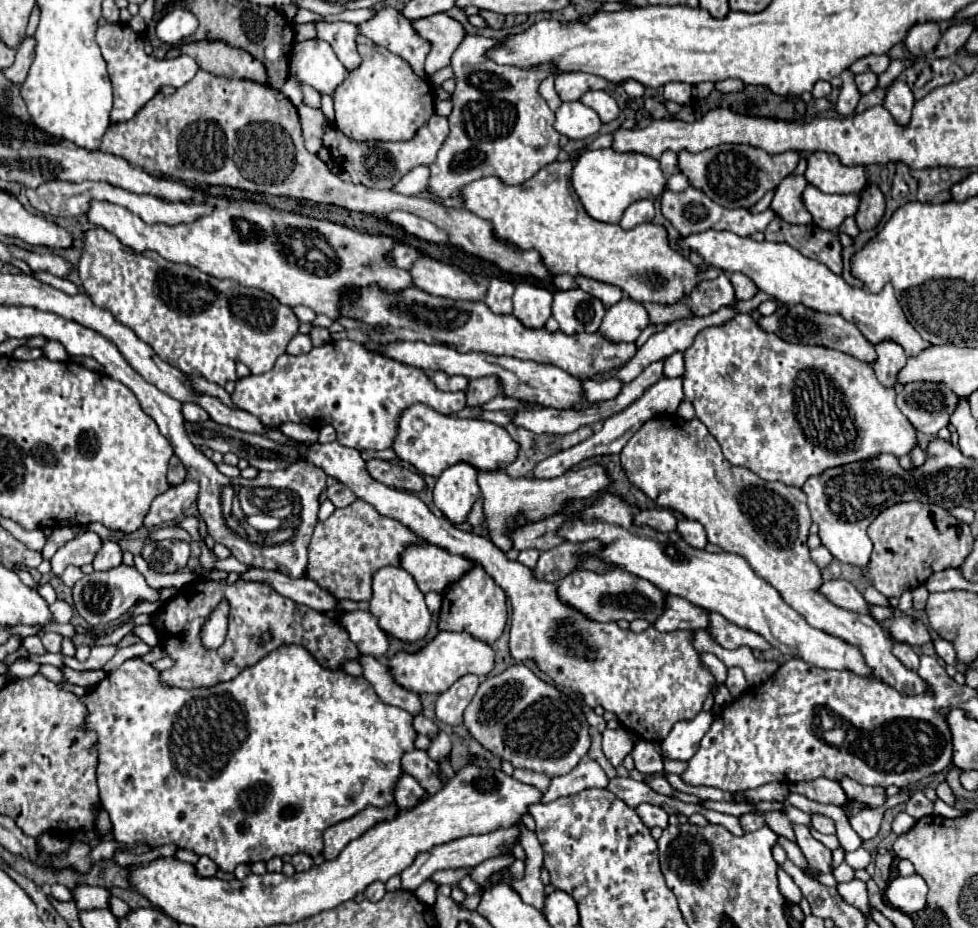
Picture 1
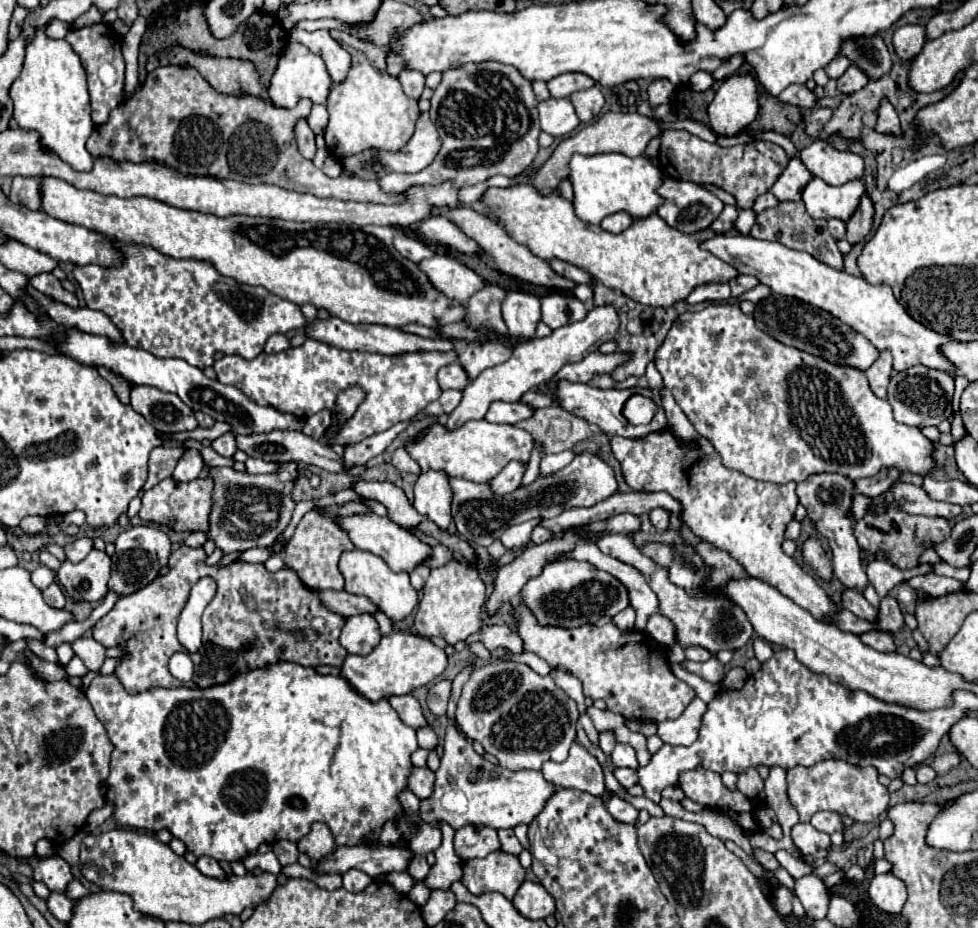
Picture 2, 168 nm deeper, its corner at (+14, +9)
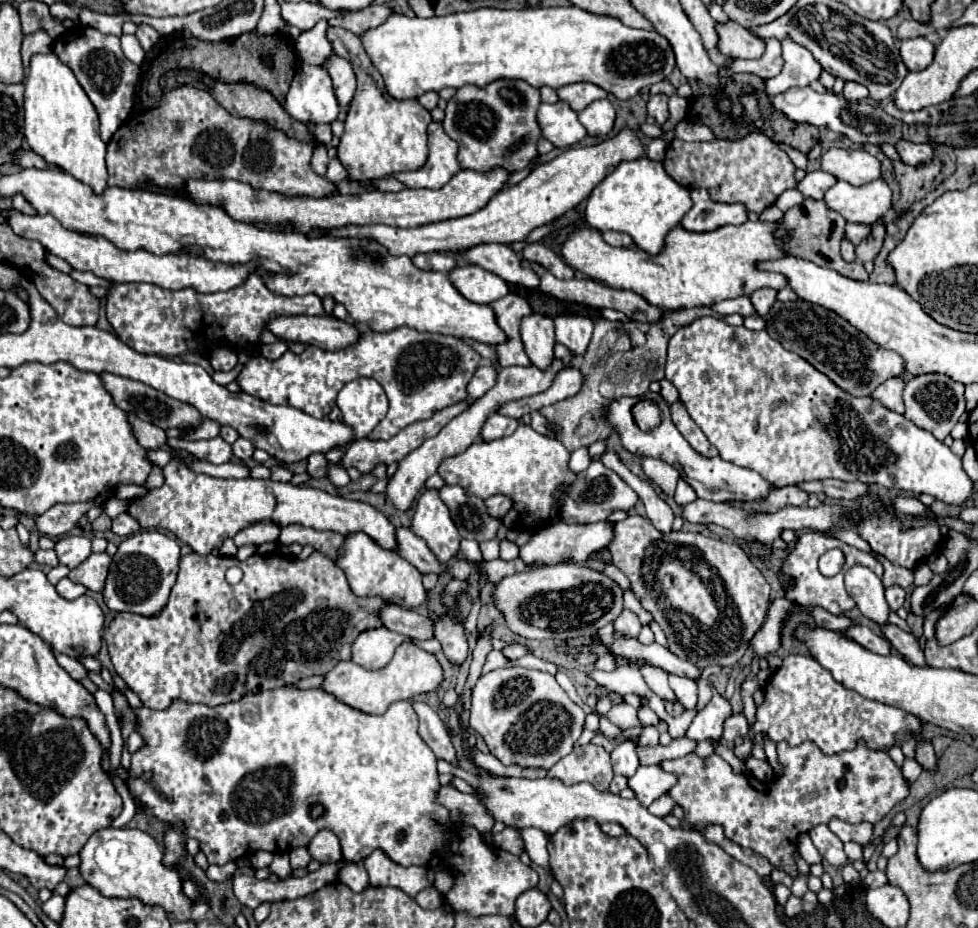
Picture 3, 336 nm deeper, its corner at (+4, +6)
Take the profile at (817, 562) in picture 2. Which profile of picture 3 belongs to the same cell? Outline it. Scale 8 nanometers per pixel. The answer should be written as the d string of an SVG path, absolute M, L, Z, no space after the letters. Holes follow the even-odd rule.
M819 531L803 533L801 537L797 537L797 541L795 541L795 545L793 545L793 549L791 549L789 557L787 557L787 563L785 563L785 567L783 567L783 587L787 587L789 581L793 581L793 589L787 589L787 599L793 599L793 601L797 601L797 603L801 603L801 605L819 605L819 607L823 607L823 609L827 609L827 611L831 611L831 613L837 613L837 615L839 615L839 613L845 613L845 611L849 611L849 609L853 609L853 607L855 607L855 601L853 601L853 599L847 595L847 591L845 591L843 575L845 575L845 571L847 571L851 565L855 565L855 563L869 567L877 577L883 575L883 565L881 565L875 557L871 557L869 553L863 553L863 551L859 551L859 549L855 549L855 547L843 543L841 539L827 537L827 535L819 533ZM829 549L841 549L843 555L845 555L843 571L837 573L835 577L823 577L823 575L819 573L819 569L817 569L819 557L821 557L825 551L829 551Z

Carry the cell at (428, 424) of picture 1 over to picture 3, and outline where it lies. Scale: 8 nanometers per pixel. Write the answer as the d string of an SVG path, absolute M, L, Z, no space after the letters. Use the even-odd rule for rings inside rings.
M519 425L517 431L503 439L493 441L475 441L463 453L443 459L439 465L439 475L447 485L461 485L469 493L487 499L489 495L509 495L513 505L519 511L519 529L535 529L535 521L549 521L549 509L553 505L553 489L559 483L571 485L575 473L567 469L569 451L561 445L561 441L545 437L533 431L529 425Z

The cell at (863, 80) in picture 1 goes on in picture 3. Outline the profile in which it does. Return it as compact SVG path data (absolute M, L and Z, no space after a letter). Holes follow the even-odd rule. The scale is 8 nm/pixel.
M847 81L845 83L845 89L843 89L843 95L845 95L847 101L861 101L861 99L867 99L869 97L869 91L861 83Z

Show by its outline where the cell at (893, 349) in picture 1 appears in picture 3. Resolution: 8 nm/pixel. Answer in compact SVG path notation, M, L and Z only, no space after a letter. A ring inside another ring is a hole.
M895 377L895 379L887 379L887 383L881 383L875 391L873 391L873 397L879 399L885 407L897 411L897 413L903 413L905 407L903 407L903 399L901 399L901 393L903 393L903 379L901 377Z

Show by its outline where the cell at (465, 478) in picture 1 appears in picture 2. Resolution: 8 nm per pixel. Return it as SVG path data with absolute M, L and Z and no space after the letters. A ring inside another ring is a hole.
M423 472L415 482L413 508L433 522L439 530L447 530L451 524L451 496L449 478L443 472Z

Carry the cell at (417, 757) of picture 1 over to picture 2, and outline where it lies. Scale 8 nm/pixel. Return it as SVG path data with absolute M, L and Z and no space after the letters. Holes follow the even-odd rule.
M413 768L411 778L409 778L409 790L417 798L421 798L421 800L431 798L433 786L435 786L435 774L429 768Z

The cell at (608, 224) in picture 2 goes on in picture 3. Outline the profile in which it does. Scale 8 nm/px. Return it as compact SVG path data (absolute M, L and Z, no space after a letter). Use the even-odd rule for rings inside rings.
M607 231L607 233L603 233L603 239L615 247L631 247L633 245L633 239L627 233L619 233L619 231Z

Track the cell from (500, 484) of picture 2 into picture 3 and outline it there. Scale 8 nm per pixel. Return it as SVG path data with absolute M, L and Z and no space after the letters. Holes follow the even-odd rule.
M493 495L491 499L485 501L487 505L487 511L493 515L493 517L505 517L505 513L511 509L511 499L507 499L507 495Z

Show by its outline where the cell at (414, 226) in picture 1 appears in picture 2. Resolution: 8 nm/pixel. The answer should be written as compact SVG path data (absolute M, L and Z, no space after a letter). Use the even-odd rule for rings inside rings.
M433 216L421 222L419 228L427 238L431 238L437 244L449 246L459 254L475 254L475 256L485 256L485 252L477 246L475 240L467 238L455 224L451 224L447 218L443 216Z

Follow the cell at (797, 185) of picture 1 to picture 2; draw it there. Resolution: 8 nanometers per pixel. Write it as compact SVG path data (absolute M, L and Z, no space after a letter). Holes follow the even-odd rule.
M793 158L785 172L779 176L777 184L771 188L771 192L781 200L781 202L795 202L801 200L803 188L813 180L813 174L805 168L805 164L799 158Z

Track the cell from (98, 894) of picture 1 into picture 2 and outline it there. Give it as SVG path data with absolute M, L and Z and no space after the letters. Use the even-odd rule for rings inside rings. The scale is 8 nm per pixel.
M31 856L31 858L15 858L15 860L27 862L33 868L33 880L43 882L51 892L65 892L67 884L73 880L69 864L59 856L51 856L51 858Z

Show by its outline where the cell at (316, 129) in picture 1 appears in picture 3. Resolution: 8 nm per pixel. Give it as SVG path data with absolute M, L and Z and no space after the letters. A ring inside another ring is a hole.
M317 145L315 147L315 151L313 151L313 159L311 159L311 167L315 169L315 173L319 173L319 175L325 175L325 171L327 171L327 163L329 163L329 157L327 157L327 149L325 149L325 145Z

